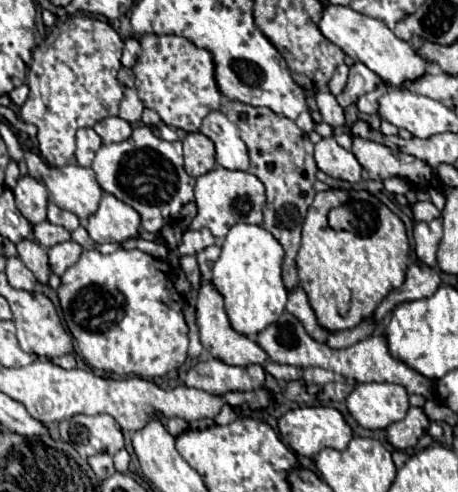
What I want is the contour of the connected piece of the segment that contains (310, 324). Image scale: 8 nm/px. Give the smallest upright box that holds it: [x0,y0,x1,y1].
[285,287,329,343]

